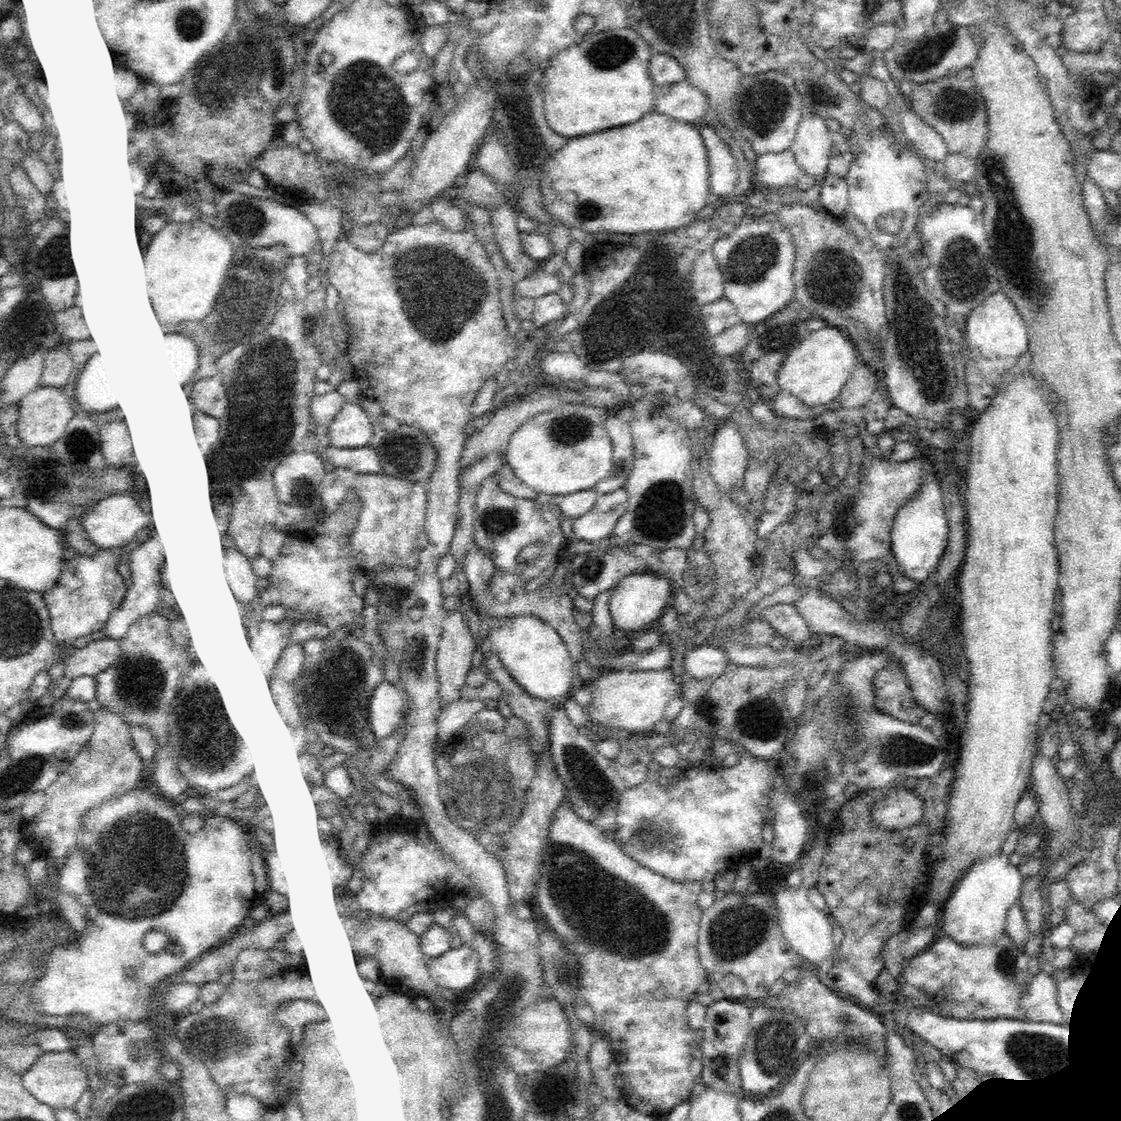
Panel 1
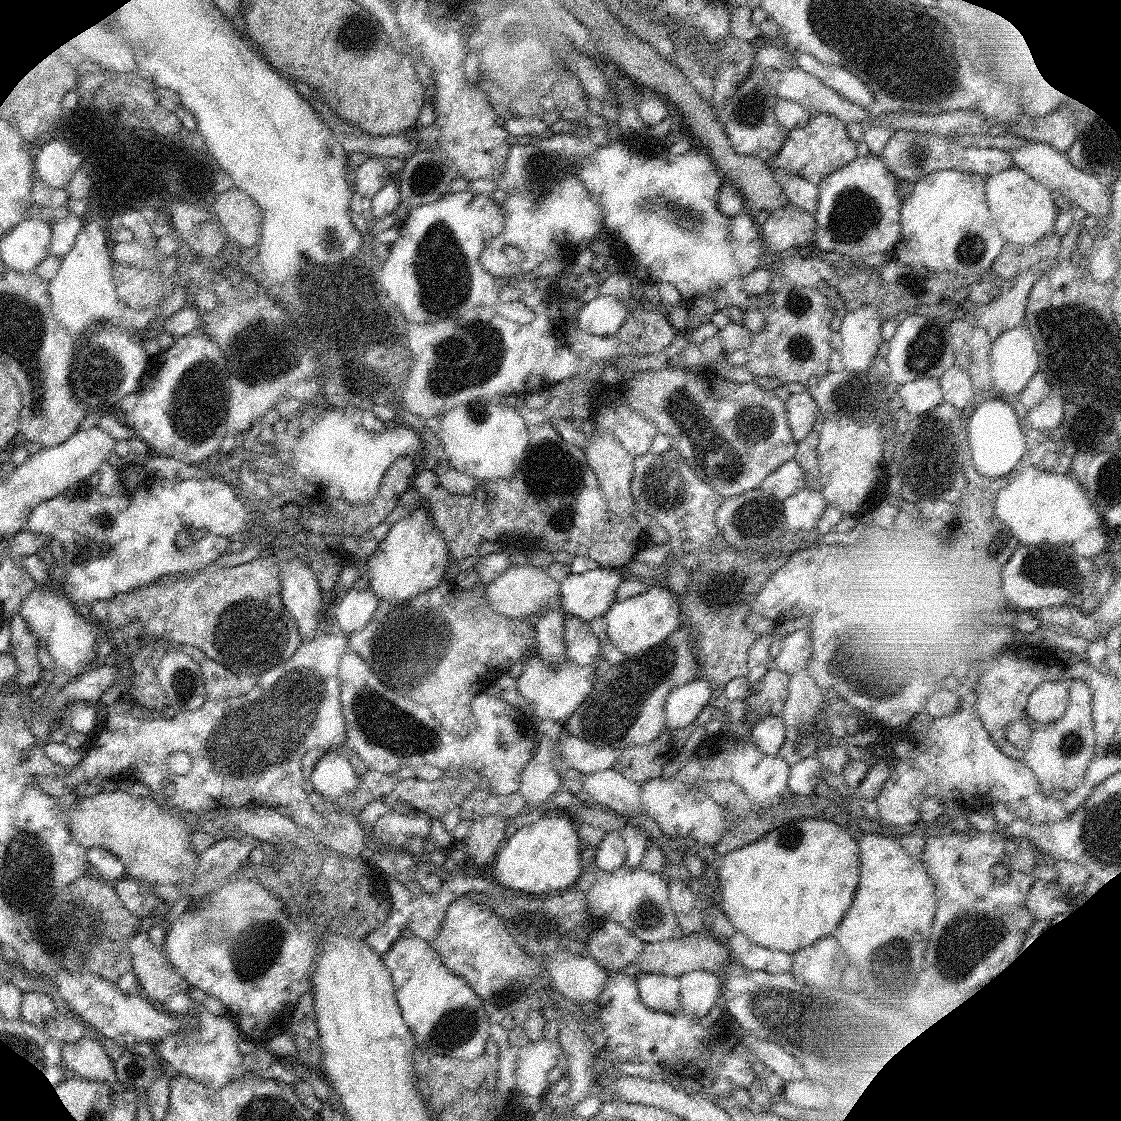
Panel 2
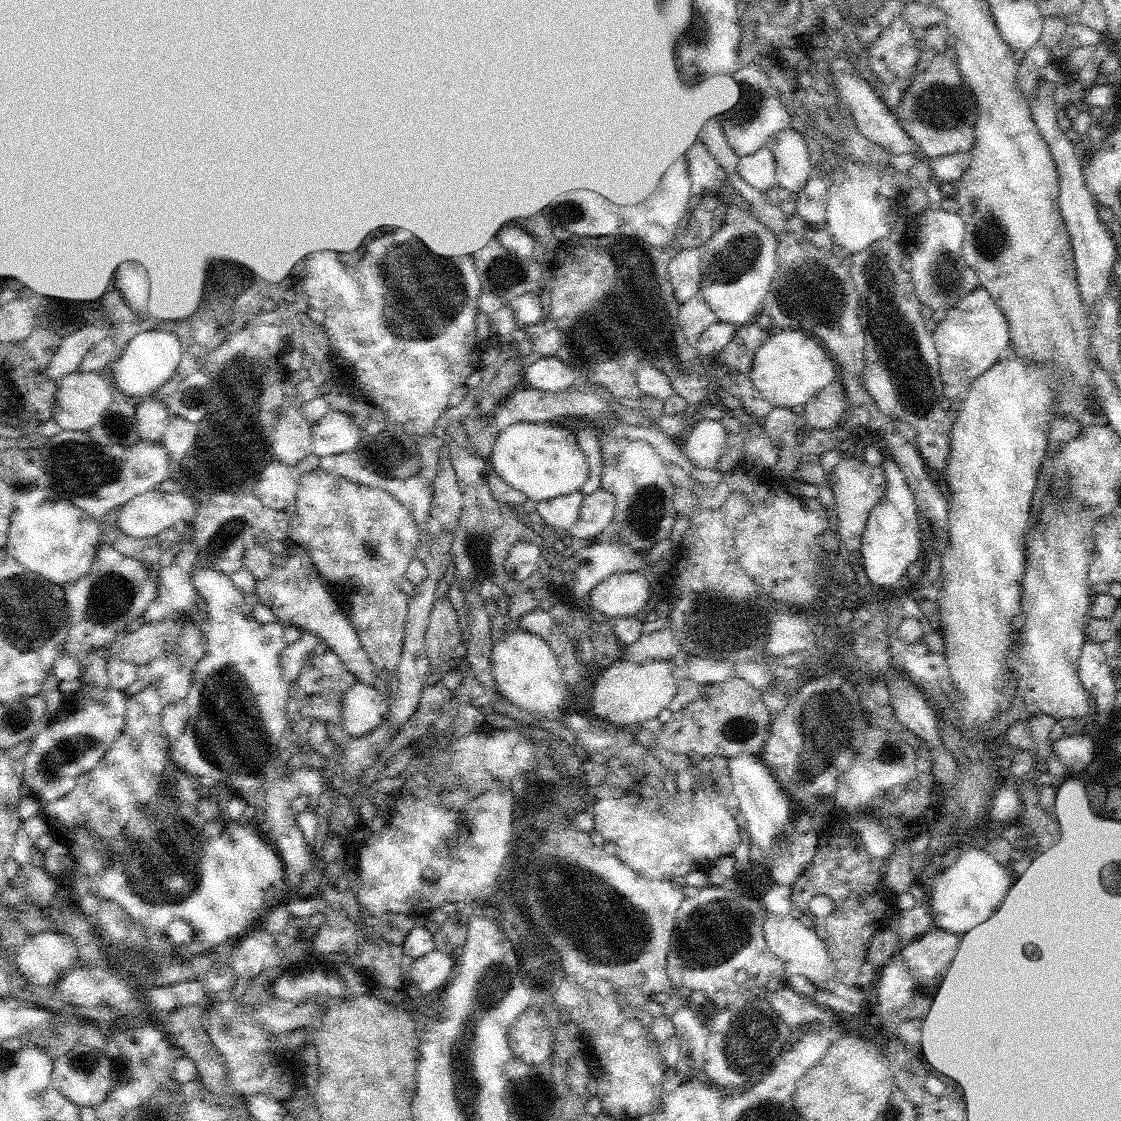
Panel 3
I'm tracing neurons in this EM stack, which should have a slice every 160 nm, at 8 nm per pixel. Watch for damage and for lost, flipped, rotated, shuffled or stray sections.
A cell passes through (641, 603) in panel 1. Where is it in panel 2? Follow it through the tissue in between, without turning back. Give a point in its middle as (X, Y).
(519, 592)

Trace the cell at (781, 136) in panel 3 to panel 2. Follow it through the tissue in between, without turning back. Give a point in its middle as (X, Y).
(661, 992)

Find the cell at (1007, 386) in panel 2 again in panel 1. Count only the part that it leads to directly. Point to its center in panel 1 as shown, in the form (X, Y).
(43, 414)

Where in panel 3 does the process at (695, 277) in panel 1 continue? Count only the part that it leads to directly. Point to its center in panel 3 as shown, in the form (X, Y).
(686, 269)

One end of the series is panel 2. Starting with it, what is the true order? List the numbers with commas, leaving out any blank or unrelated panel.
2, 3, 1

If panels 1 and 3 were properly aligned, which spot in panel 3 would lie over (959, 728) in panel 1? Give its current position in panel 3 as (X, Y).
(934, 735)

